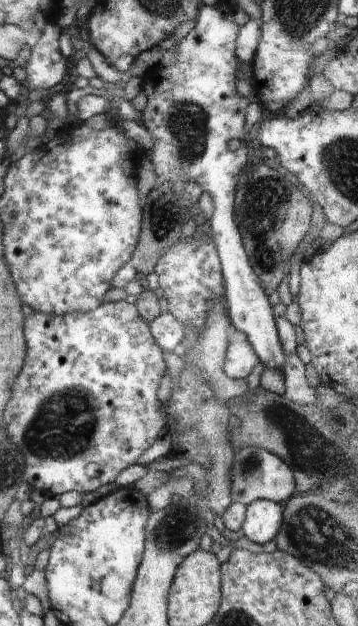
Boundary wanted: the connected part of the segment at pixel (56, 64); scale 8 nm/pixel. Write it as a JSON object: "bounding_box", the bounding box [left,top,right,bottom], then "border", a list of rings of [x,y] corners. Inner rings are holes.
{"bounding_box":[26,22,68,91],"border":[[[48,22],[39,45],[32,50],[32,57],[26,67],[29,73],[26,91],[38,91],[44,85],[55,87],[63,81],[68,71],[67,60],[59,52],[61,34],[62,28],[59,24]]]}

